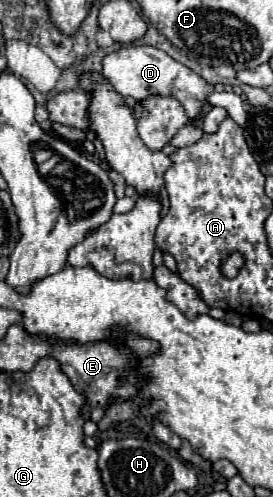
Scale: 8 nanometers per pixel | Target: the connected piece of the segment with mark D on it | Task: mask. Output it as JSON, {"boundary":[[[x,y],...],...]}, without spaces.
{"boundary":[[[130,44],[128,48],[124,46],[116,52],[106,54],[102,60],[102,74],[110,80],[110,84],[116,88],[116,92],[120,92],[124,98],[130,98],[130,100],[140,100],[140,98],[146,98],[150,94],[178,98],[190,118],[198,116],[198,112],[206,104],[206,96],[214,90],[198,74],[194,74],[184,64],[172,60],[166,52],[162,52],[154,46]]]}

